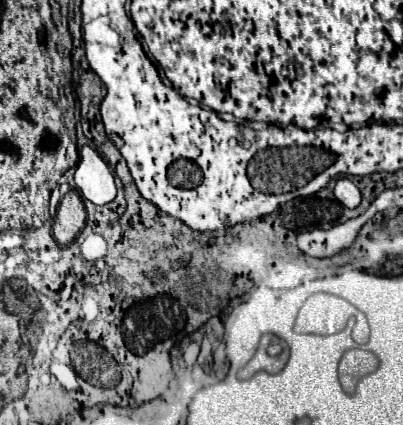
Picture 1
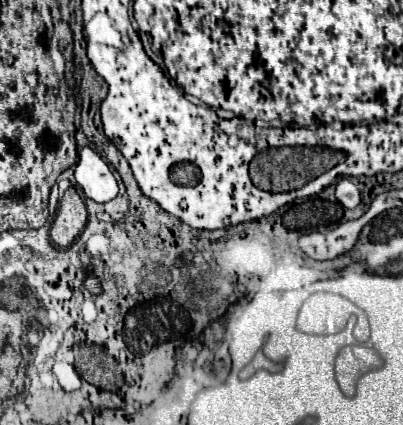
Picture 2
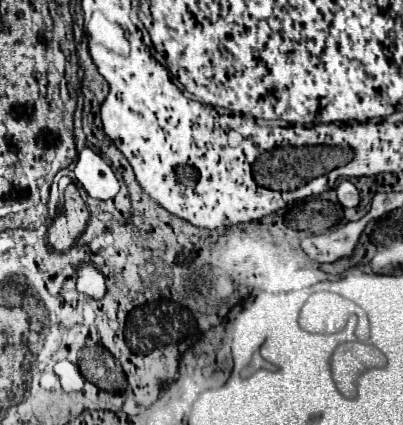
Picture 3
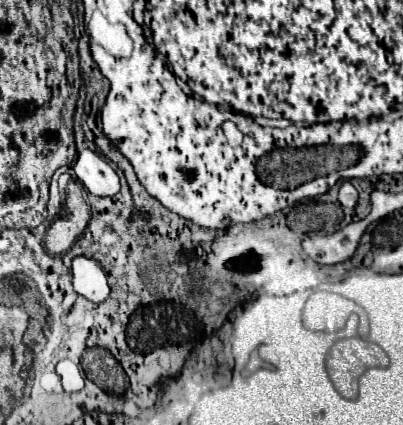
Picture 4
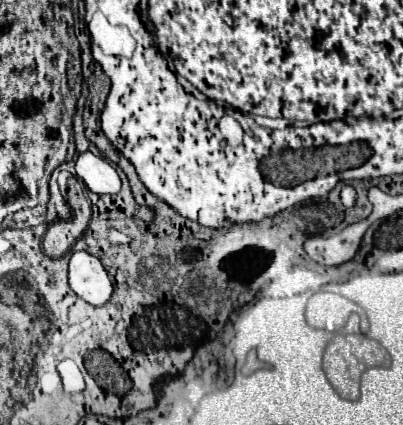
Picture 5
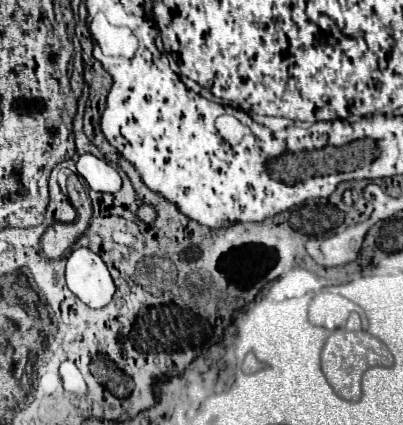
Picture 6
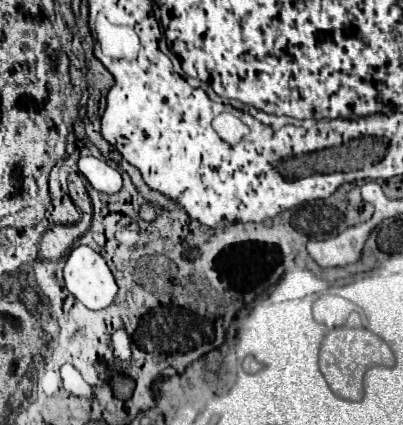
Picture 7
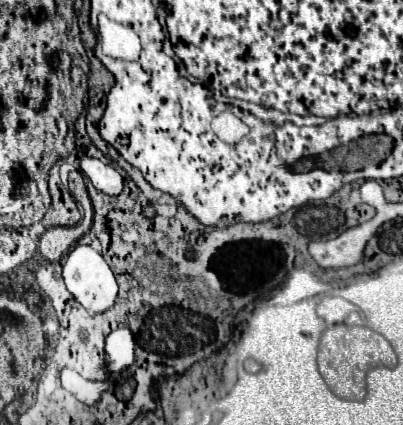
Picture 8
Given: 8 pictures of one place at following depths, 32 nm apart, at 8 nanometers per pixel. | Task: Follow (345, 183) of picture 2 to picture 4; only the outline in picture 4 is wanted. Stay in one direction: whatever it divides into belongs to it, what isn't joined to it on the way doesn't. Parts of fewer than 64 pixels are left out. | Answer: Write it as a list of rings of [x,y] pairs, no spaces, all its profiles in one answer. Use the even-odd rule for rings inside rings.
[[[342,182],[340,184],[340,192],[338,192],[338,200],[342,206],[346,208],[354,208],[358,202],[358,192],[350,182]]]

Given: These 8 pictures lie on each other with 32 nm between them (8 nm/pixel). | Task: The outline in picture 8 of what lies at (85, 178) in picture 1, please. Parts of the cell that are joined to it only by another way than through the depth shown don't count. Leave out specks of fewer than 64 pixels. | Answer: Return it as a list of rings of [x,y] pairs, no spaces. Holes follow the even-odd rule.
[[[82,158],[80,160],[80,172],[84,176],[88,176],[88,180],[92,182],[92,186],[96,190],[106,192],[110,196],[118,196],[124,188],[124,180],[116,172],[116,168],[112,168],[110,164],[104,164],[96,158]]]

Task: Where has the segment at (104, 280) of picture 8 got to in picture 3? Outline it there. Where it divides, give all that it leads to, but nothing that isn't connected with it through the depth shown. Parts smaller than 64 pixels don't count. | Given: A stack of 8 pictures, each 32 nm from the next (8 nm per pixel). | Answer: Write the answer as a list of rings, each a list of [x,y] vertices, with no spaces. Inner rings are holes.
[[[82,262],[78,266],[78,284],[76,286],[78,286],[80,292],[88,294],[94,300],[100,300],[106,294],[104,276],[90,262]]]

